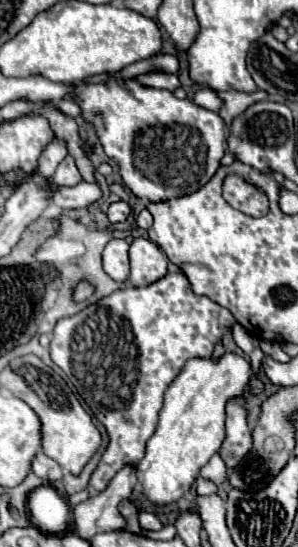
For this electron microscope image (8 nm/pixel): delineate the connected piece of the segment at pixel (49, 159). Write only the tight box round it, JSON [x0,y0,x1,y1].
[36,139,68,177]

